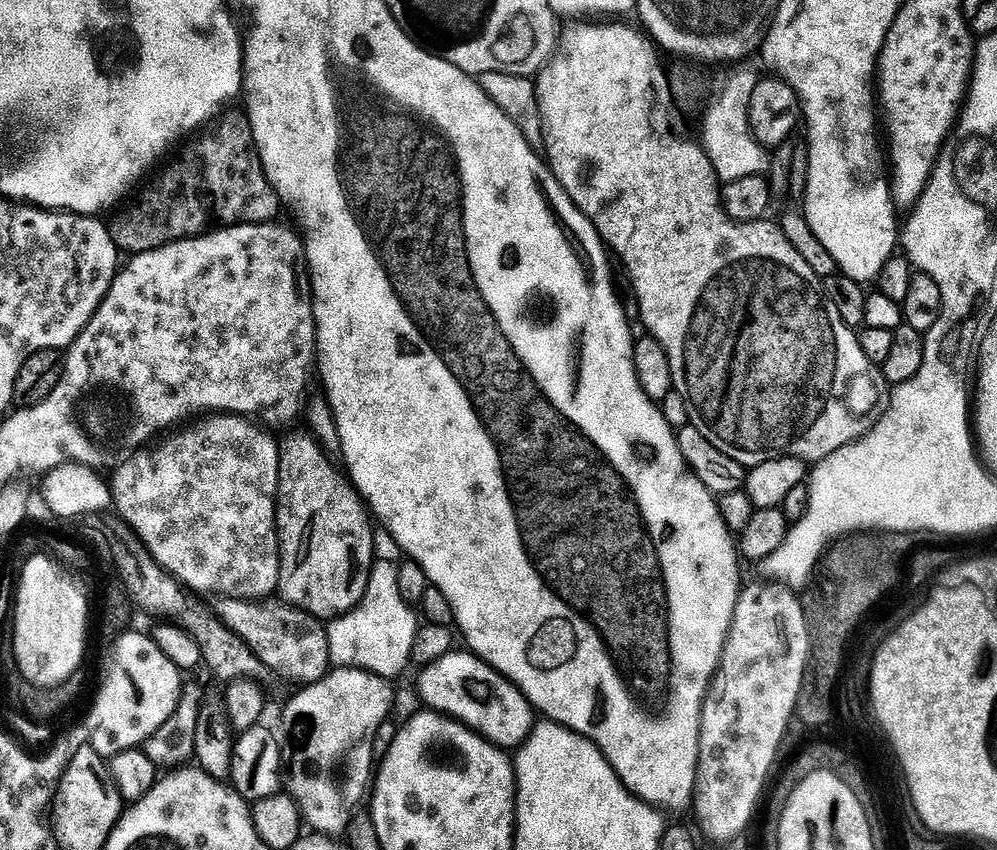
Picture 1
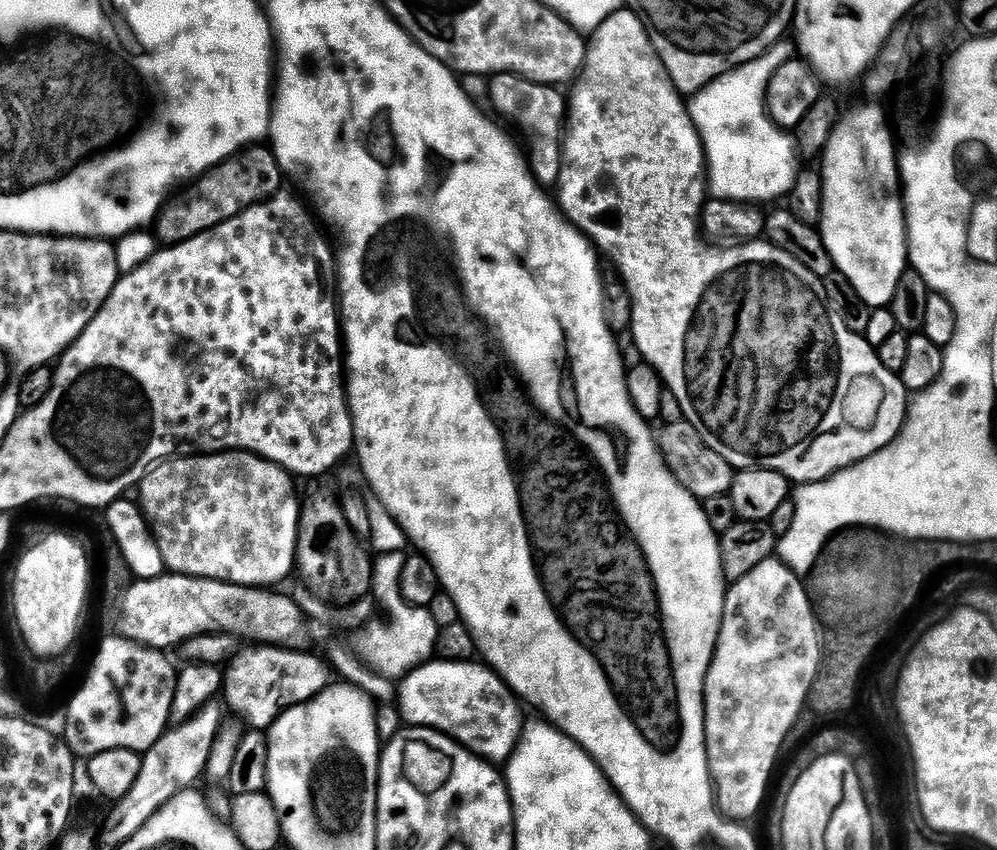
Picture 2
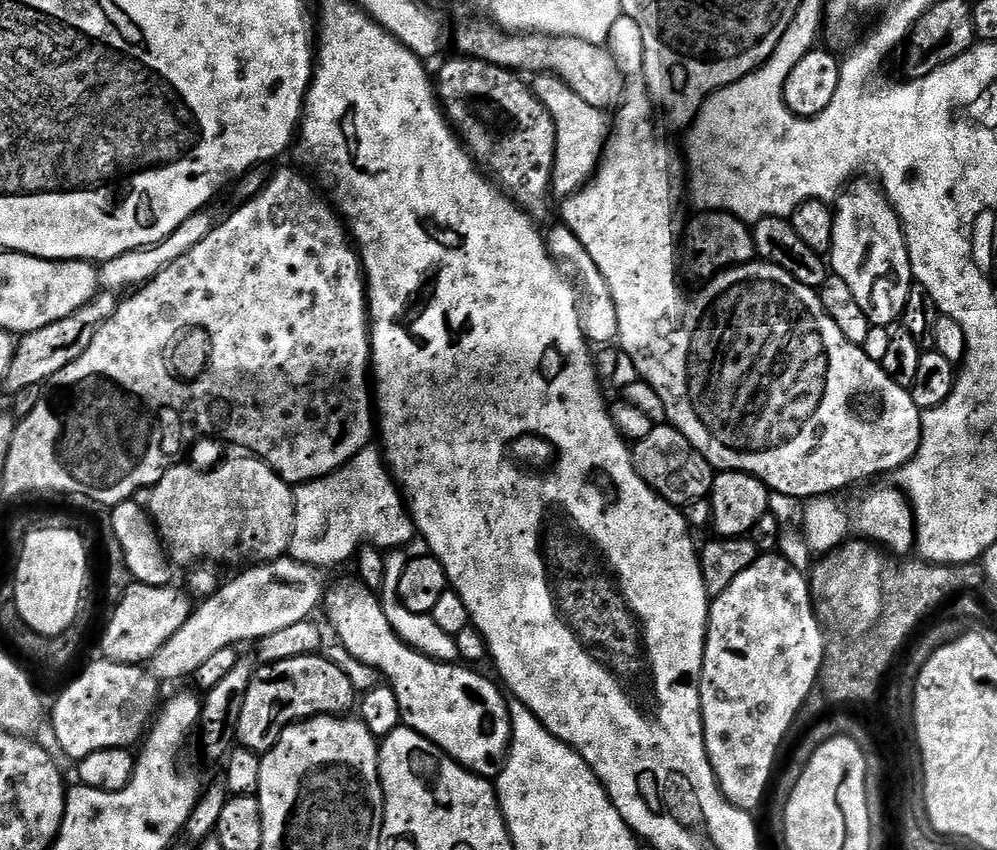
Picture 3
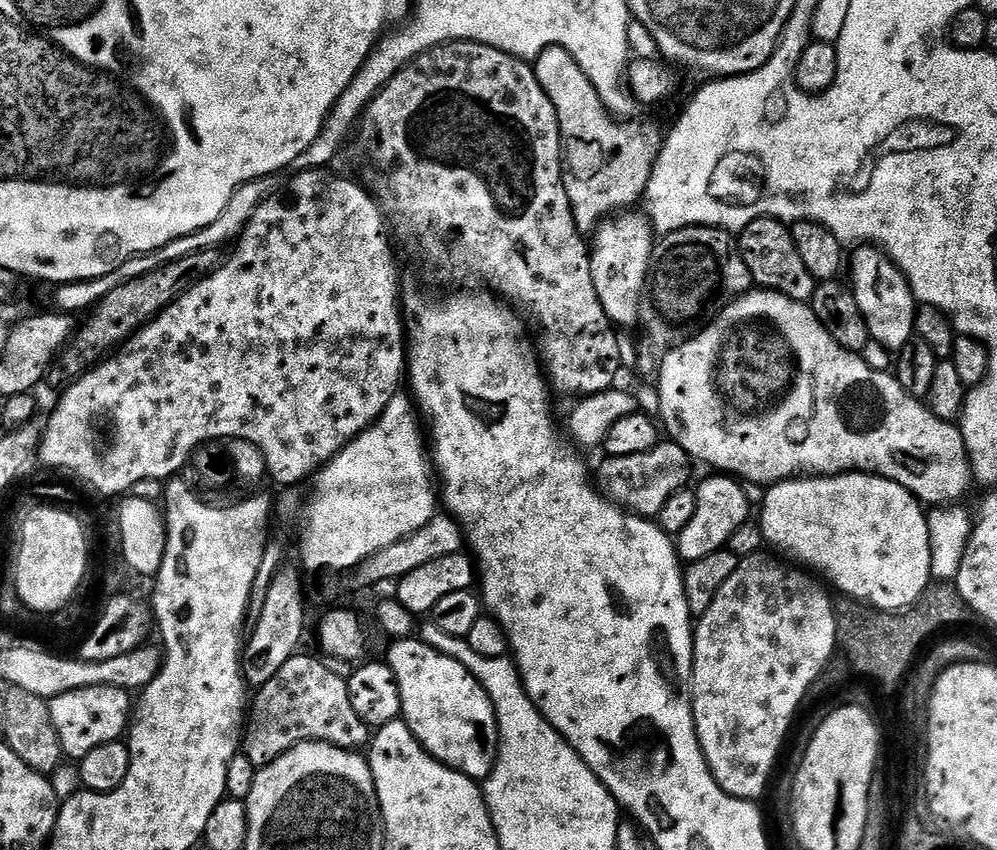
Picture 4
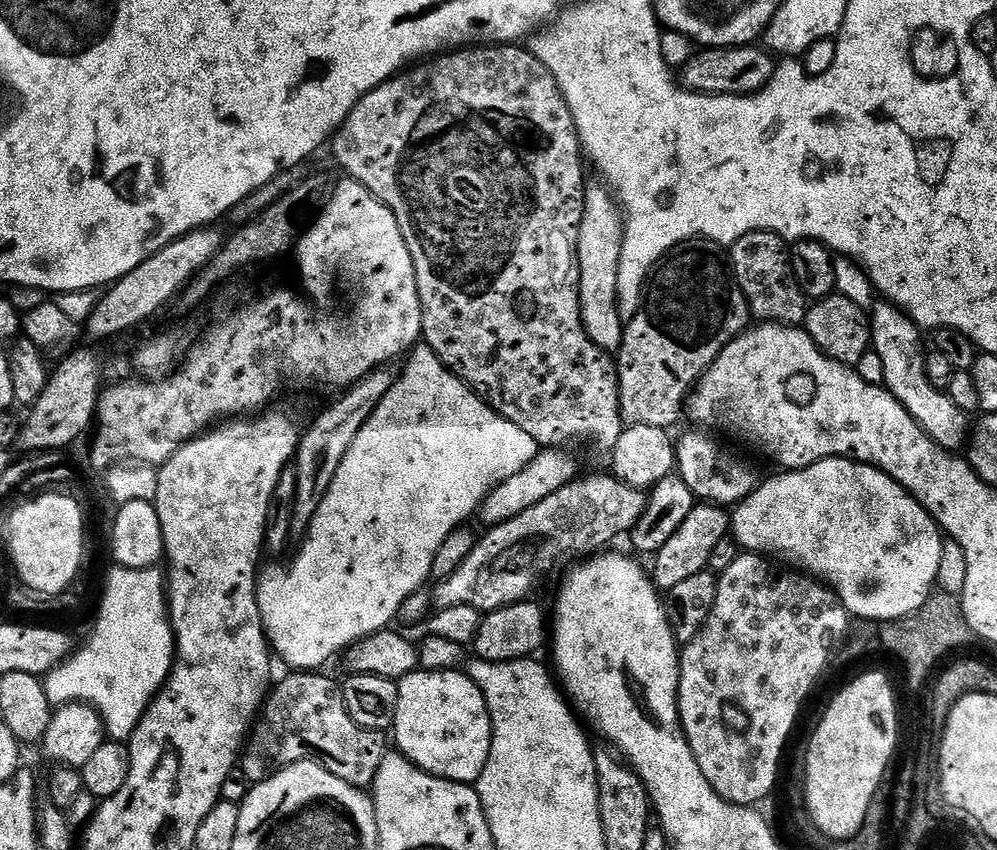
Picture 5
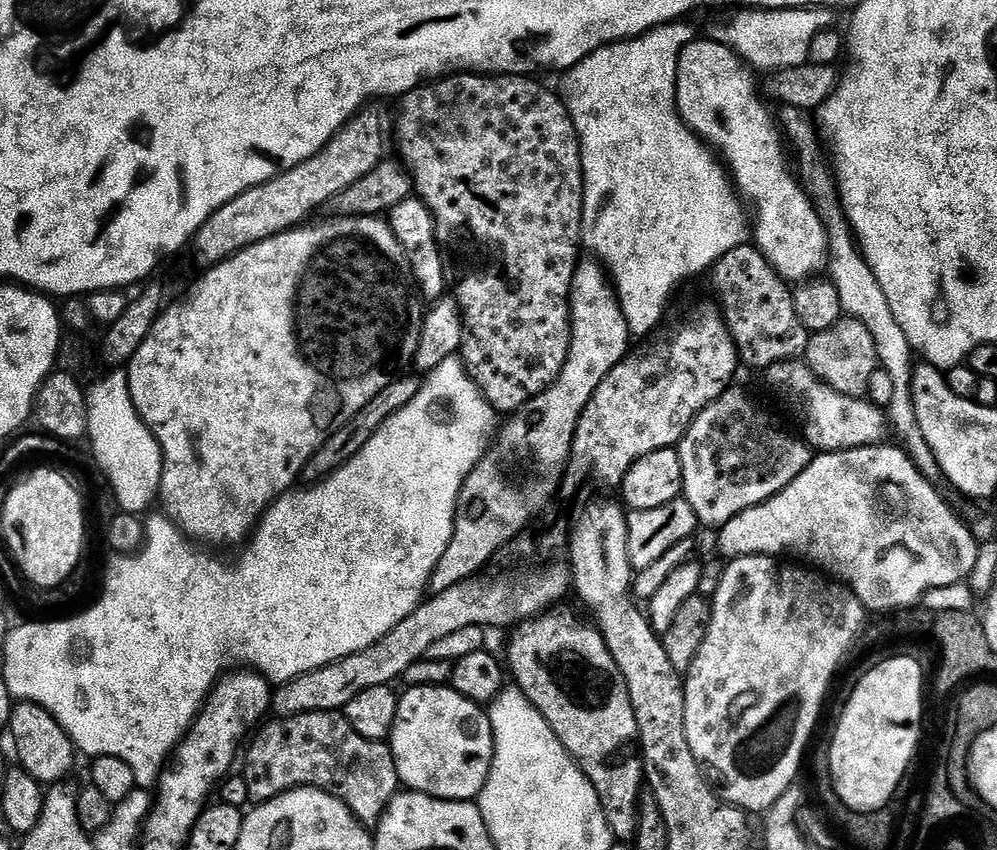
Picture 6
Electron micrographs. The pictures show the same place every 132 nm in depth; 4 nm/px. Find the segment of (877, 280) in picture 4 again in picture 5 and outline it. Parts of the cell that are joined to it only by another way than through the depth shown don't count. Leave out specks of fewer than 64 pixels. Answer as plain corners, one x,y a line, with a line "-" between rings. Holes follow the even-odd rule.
880,302
876,309
871,309
870,323
872,326
871,351
882,358
885,380
883,387
888,389
895,400
902,402
906,410
918,422
922,430
938,446
949,450
960,450
965,447
970,436
969,413
958,410
948,396
947,391
930,386
930,378
924,373
926,347
920,341
922,330
909,316
891,302

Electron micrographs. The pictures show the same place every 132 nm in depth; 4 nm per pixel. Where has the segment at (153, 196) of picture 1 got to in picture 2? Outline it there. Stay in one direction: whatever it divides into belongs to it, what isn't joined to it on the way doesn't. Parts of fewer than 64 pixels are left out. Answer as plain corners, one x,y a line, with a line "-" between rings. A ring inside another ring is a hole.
249,146
203,175
197,176
185,187
188,189
181,196
173,195
161,207
159,215
154,220
155,239
161,245
171,246
217,228
222,222
242,214
248,208
253,208
255,204
271,200
281,191
280,180
282,181
280,164
276,161
276,153
271,147

